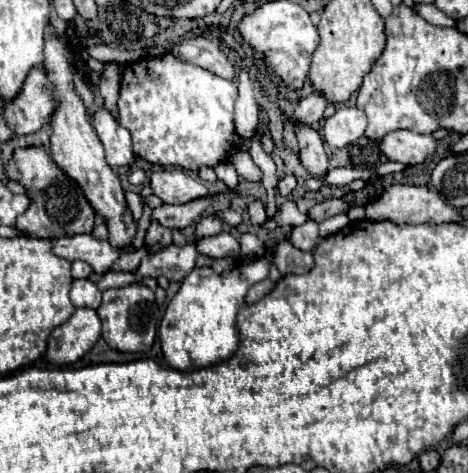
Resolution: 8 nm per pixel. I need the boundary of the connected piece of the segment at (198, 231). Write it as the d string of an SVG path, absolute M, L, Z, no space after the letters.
M209 214L209 216L203 216L197 224L195 224L195 236L197 238L205 238L205 236L215 236L221 232L221 218L215 216L215 214Z

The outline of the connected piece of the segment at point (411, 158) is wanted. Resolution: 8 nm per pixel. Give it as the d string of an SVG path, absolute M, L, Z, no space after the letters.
M395 130L377 140L377 146L393 162L419 164L435 152L437 140L433 136L421 136L411 130Z

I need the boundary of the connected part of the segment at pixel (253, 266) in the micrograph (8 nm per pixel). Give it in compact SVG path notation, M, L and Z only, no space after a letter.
M269 260L239 262L227 274L215 274L211 268L195 268L181 282L179 292L171 298L159 326L159 340L165 362L179 372L195 372L213 364L221 364L233 356L239 346L235 328L237 310L243 304L247 290L269 276Z

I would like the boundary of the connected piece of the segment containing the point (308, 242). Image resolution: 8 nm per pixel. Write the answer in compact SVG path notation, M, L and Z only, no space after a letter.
M307 220L301 226L293 226L289 240L295 248L311 252L311 248L315 248L317 240L319 240L319 224L313 220Z

